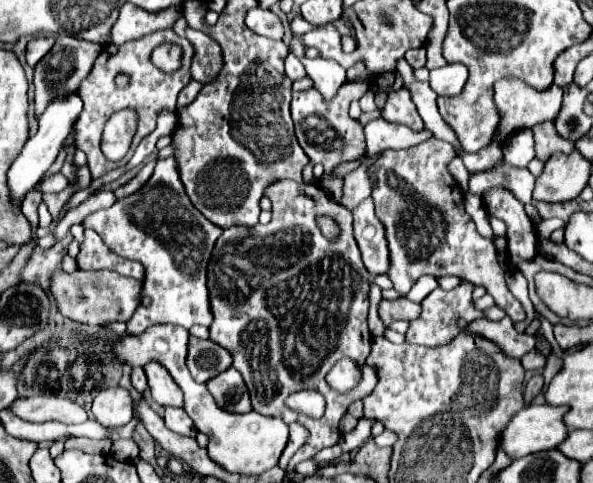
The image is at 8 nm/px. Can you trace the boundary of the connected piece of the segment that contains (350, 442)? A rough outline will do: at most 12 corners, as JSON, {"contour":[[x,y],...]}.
{"contour":[[359,419],[351,433],[341,435],[339,447],[355,451],[371,437],[371,421]]}

